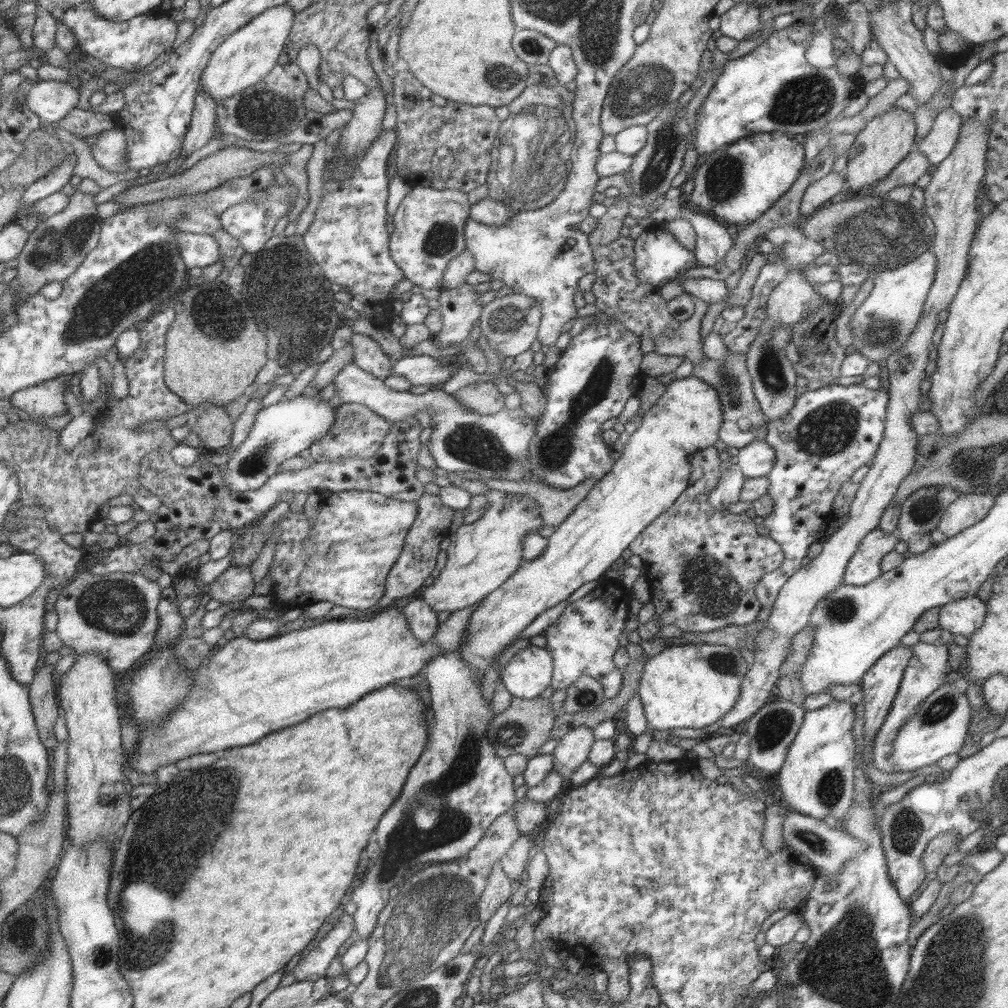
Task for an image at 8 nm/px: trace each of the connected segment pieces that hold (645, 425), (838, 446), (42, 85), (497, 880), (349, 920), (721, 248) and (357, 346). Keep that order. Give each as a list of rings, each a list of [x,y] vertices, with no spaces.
[[[689,375],[675,378],[637,421],[636,429],[629,435],[628,441],[620,453],[615,455],[615,462],[609,473],[603,475],[576,505],[561,525],[554,528],[554,533],[547,538],[547,546],[533,561],[521,560],[521,565],[503,585],[493,590],[477,604],[467,623],[466,637],[457,653],[473,668],[477,680],[483,678],[485,670],[497,658],[497,654],[511,640],[519,635],[537,615],[565,601],[576,589],[589,581],[597,581],[609,569],[615,567],[615,561],[621,552],[649,526],[656,516],[665,512],[687,488],[691,474],[690,458],[692,454],[713,446],[718,439],[718,430],[722,421],[722,410],[717,389],[704,380]]]
[[[861,383],[848,386],[823,385],[819,389],[799,392],[793,408],[785,418],[766,423],[764,441],[774,450],[775,464],[766,474],[773,510],[763,517],[762,525],[769,531],[768,537],[779,544],[784,558],[781,567],[763,575],[755,586],[755,598],[761,606],[773,606],[784,582],[801,568],[801,561],[809,545],[824,540],[827,526],[836,519],[831,511],[831,503],[841,484],[847,482],[857,468],[873,460],[884,433],[888,398],[888,391],[880,386],[872,389],[871,386],[863,387]]]
[[[37,81],[25,95],[25,107],[44,125],[57,124],[76,108],[78,98],[78,91],[66,82]]]
[[[496,862],[492,866],[486,880],[485,888],[480,894],[479,906],[476,906],[477,921],[481,923],[491,918],[504,902],[510,900],[513,888],[515,888],[514,883],[505,876],[501,865]]]
[[[343,913],[333,928],[319,941],[317,947],[313,948],[308,954],[298,960],[291,974],[296,978],[295,981],[310,980],[315,982],[318,978],[325,977],[329,962],[337,956],[339,946],[347,938],[355,938],[355,921],[351,915]]]
[[[681,208],[678,216],[689,221],[696,232],[693,254],[700,266],[717,264],[733,244],[734,235],[725,223],[695,209]]]
[[[353,334],[349,340],[354,352],[352,362],[361,370],[383,381],[390,375],[392,365],[377,343],[371,337],[361,334]]]

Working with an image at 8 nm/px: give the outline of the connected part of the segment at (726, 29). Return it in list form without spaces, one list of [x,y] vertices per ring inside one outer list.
[[[745,2],[735,4],[725,11],[720,18],[719,32],[723,36],[742,41],[755,34],[761,28],[759,5]]]

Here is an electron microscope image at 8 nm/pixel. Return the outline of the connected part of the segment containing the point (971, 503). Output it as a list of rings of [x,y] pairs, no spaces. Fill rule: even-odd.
[[[958,493],[957,498],[945,509],[936,529],[951,538],[979,522],[993,505],[992,494]]]

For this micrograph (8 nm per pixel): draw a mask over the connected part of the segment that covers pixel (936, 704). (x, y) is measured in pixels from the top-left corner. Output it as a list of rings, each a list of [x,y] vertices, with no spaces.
[[[959,682],[943,683],[932,692],[897,733],[893,741],[890,761],[896,772],[909,772],[922,766],[936,763],[939,758],[955,754],[963,746],[968,735],[968,722],[971,716],[971,705]]]

